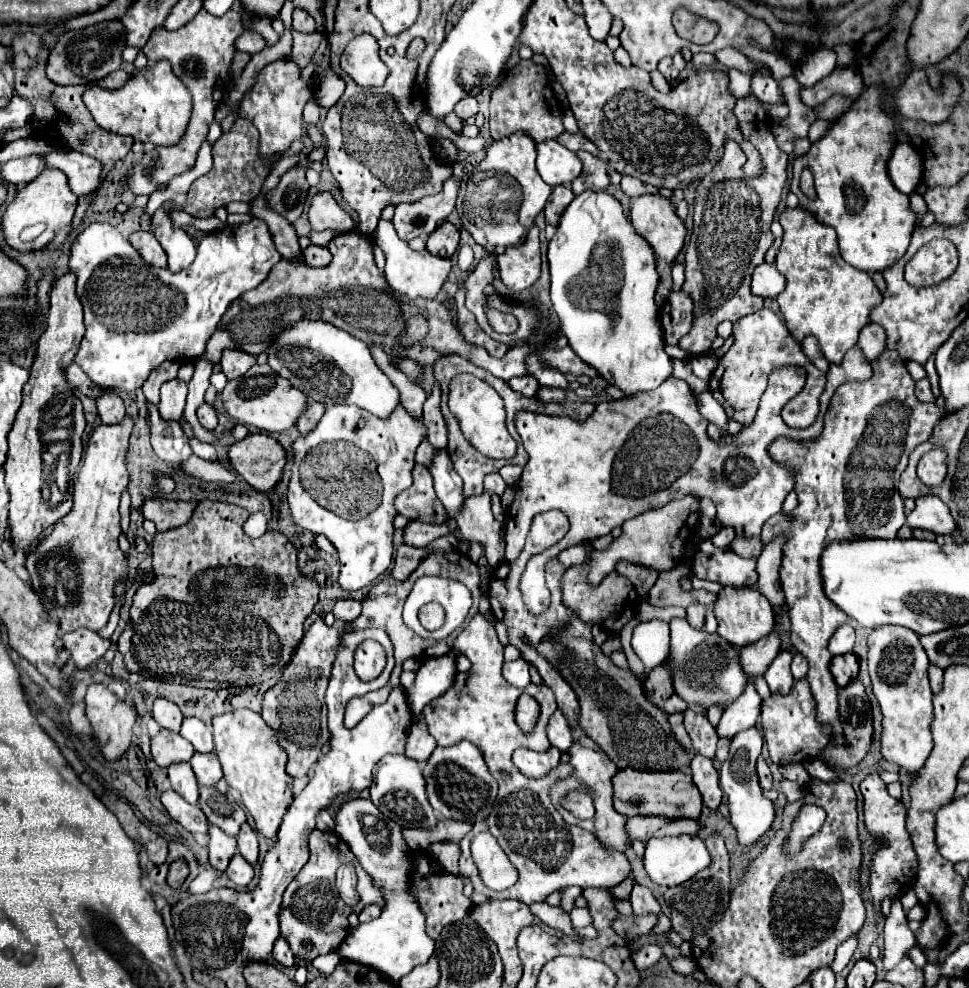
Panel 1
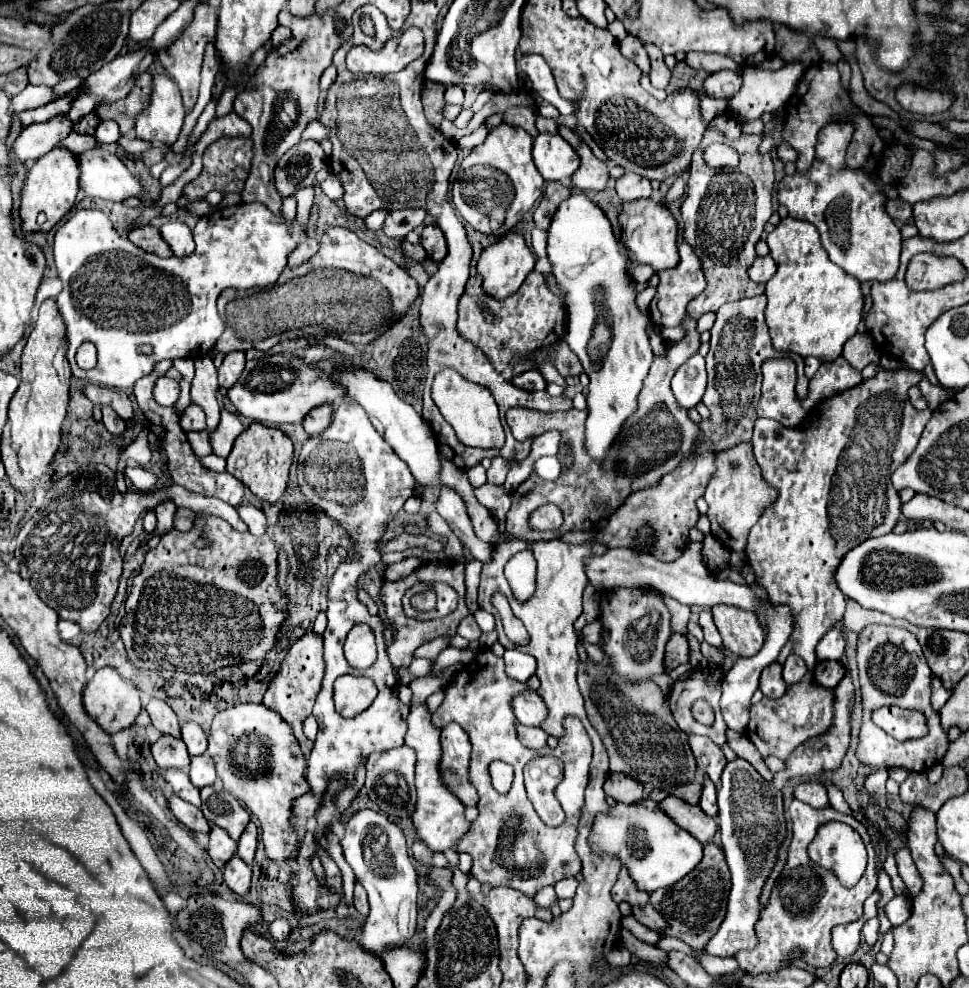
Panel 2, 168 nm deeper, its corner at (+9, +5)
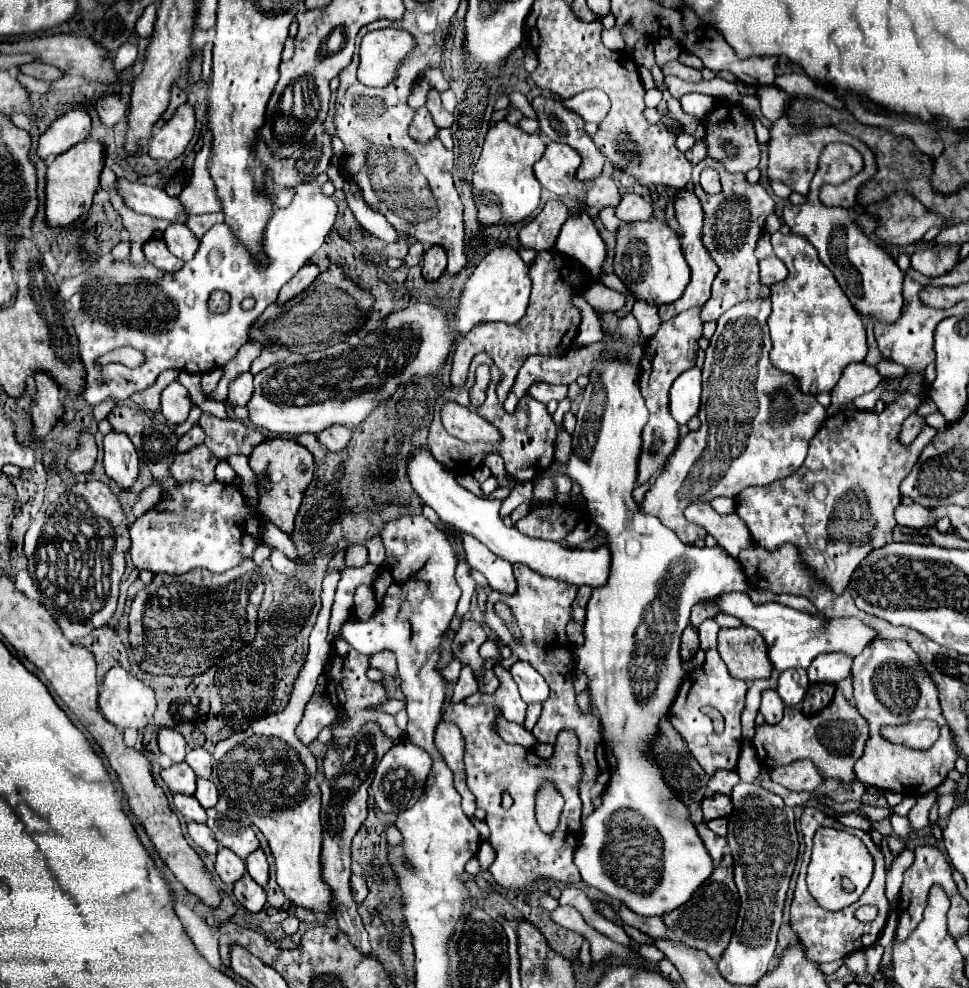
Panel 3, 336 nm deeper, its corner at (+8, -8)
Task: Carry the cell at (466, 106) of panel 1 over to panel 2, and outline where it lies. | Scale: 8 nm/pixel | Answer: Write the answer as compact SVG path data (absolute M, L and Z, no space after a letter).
M456 85L448 87L446 93L444 93L444 99L446 99L446 103L462 105L464 103L464 91L462 91L462 87L456 87Z

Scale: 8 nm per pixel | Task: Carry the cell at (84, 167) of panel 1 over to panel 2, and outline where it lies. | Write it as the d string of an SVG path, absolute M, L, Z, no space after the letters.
M100 145L78 155L78 165L80 189L86 197L124 201L142 193L140 181L126 169L126 165L116 155Z

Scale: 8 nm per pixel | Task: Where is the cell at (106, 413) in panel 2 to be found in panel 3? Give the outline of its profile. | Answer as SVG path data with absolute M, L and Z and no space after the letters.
M111 432L105 436L103 466L111 480L115 480L123 490L131 490L139 474L139 454L121 432Z

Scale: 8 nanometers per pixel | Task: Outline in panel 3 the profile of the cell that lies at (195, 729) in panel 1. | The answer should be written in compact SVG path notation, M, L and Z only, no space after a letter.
M195 748L187 754L187 764L193 768L193 772L203 778L203 780L209 780L211 778L211 770L213 770L213 764L211 764L211 754L205 750L205 748Z

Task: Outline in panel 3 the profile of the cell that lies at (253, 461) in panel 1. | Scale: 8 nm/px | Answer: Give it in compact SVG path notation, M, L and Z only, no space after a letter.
M269 438L263 444L259 444L253 454L249 456L249 464L253 472L259 476L259 514L265 518L265 522L275 524L279 530L283 530L287 536L293 534L295 526L295 514L301 504L303 492L313 480L313 468L315 458L313 454L287 438Z

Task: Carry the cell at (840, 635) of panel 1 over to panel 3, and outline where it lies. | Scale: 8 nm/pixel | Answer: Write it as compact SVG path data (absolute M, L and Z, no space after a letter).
M831 652L825 656L817 656L807 670L811 684L839 684L843 678L851 674L851 656L843 652Z

